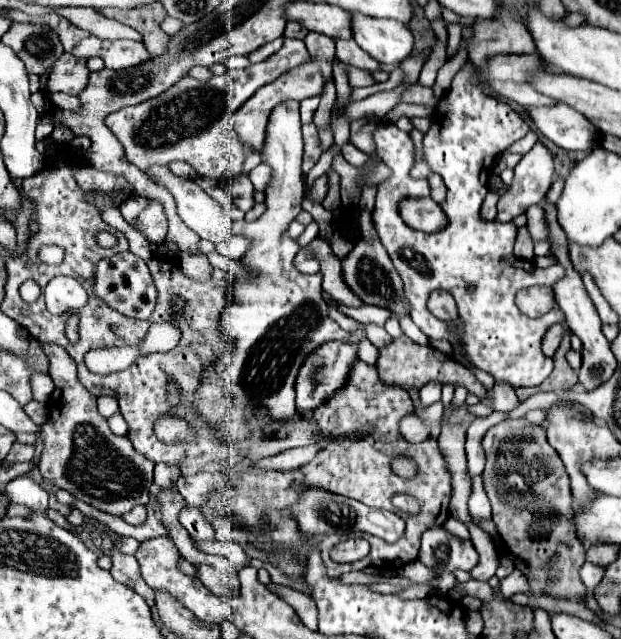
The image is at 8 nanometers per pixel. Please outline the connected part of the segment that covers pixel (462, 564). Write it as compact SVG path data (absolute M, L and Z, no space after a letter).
M436 527L422 533L418 559L436 573L464 569L470 571L478 563L478 553L470 541L464 541L450 531Z

